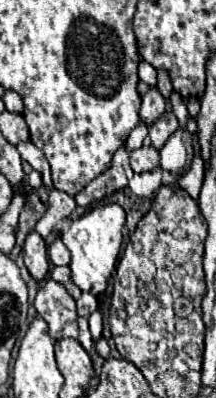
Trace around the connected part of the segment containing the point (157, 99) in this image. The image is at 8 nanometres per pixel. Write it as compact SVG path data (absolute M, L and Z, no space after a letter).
M150 87L148 93L142 97L142 107L140 107L142 121L152 125L152 119L156 119L156 115L162 115L164 111L166 111L166 99L158 91L158 87Z

